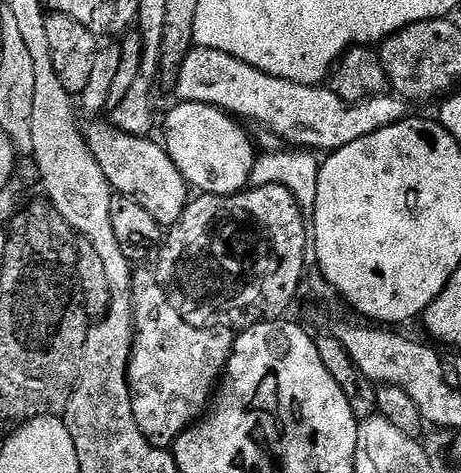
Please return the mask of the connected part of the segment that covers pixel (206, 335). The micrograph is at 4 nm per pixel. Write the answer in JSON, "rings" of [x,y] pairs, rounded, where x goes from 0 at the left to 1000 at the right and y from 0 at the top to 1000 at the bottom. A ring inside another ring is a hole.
{"rings":[[[299,569],[289,584],[289,751],[280,757],[280,825],[289,831],[293,888],[332,943],[373,945],[384,924],[447,873],[505,748],[508,700],[416,689],[367,638],[356,605],[330,569]]]}

